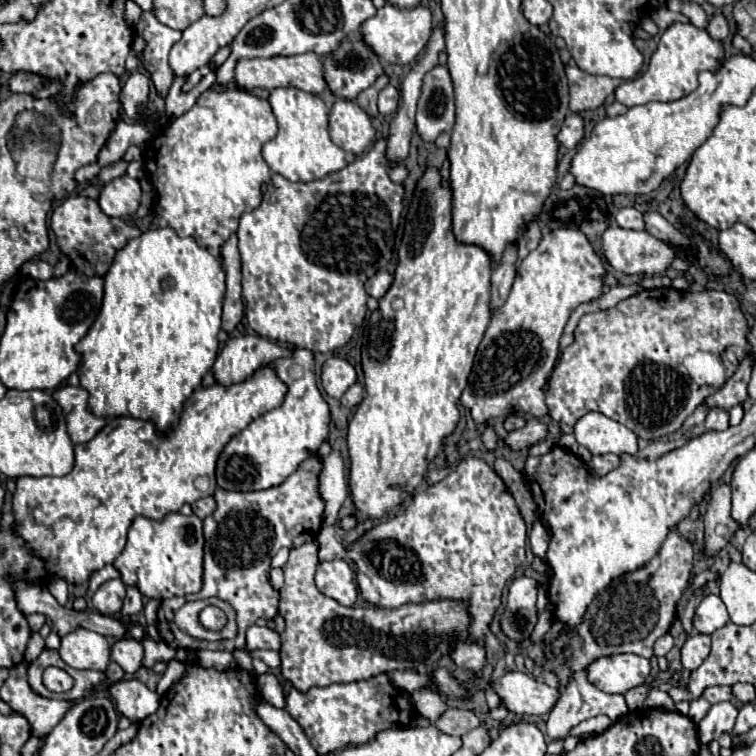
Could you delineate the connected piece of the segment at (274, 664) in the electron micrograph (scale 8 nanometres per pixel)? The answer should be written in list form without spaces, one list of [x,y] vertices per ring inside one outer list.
[[[254,650],[250,652],[252,658],[259,658],[270,668],[277,668],[281,665],[279,652],[272,650]]]

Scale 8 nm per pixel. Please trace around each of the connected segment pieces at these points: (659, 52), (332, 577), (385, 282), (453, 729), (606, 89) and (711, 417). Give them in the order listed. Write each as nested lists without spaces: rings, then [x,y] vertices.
[[[672,23],[660,35],[658,47],[652,53],[644,75],[638,75],[638,77],[622,83],[614,91],[614,97],[616,97],[616,101],[620,101],[626,107],[644,105],[650,101],[676,101],[676,99],[692,93],[698,87],[696,75],[700,71],[718,69],[722,57],[724,57],[722,43],[716,43],[704,29],[696,29],[692,23]]]
[[[346,561],[320,563],[316,571],[316,585],[324,595],[340,601],[342,605],[352,607],[358,599],[354,569]]]
[[[378,271],[376,275],[372,275],[372,277],[366,281],[366,293],[368,293],[370,297],[380,299],[380,297],[388,291],[390,283],[392,283],[392,275],[390,275],[388,271]]]
[[[450,707],[438,721],[436,727],[448,735],[458,735],[462,737],[464,733],[476,729],[480,725],[480,719],[470,711],[470,709],[456,709]]]
[[[566,67],[570,81],[570,111],[586,111],[604,105],[604,99],[616,89],[618,79],[604,75],[590,75],[578,67]]]
[[[710,409],[710,413],[706,415],[706,421],[704,421],[706,429],[716,429],[716,431],[722,431],[722,429],[728,429],[728,413],[724,409]]]

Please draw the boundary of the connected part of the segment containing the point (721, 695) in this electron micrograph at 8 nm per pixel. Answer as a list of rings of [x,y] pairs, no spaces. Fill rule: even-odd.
[[[714,685],[714,687],[704,689],[702,697],[704,697],[706,701],[710,701],[710,703],[720,703],[720,701],[730,701],[730,699],[734,699],[732,689],[730,689],[730,687],[724,687],[724,685]]]

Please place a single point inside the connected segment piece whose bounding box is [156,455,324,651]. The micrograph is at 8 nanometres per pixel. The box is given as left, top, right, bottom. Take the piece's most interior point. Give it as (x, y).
(247, 529)

